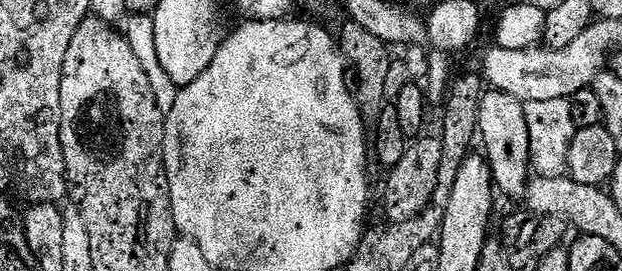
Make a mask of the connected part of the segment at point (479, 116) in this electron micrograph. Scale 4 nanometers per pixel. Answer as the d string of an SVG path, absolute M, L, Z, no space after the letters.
M488 88L478 96L473 113L475 129L481 137L484 160L490 165L493 185L501 192L509 195L519 192L525 185L531 158L530 137L524 115L523 103L513 95Z

